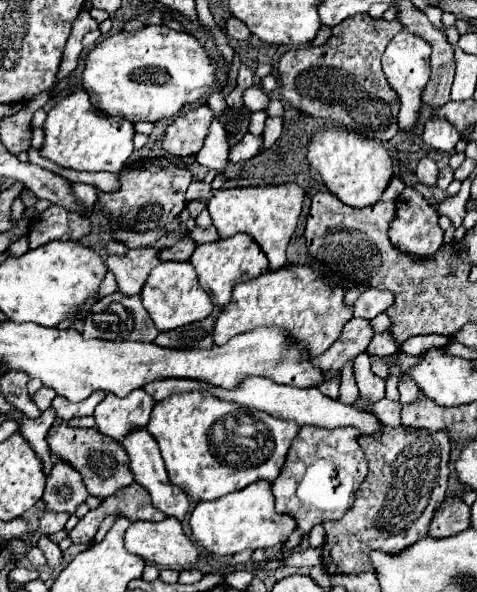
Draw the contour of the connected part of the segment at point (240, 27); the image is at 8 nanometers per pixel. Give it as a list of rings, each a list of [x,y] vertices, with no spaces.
[[[233,16],[227,20],[227,34],[233,40],[247,40],[251,36],[251,32],[247,30],[247,26],[241,20],[233,18]]]

